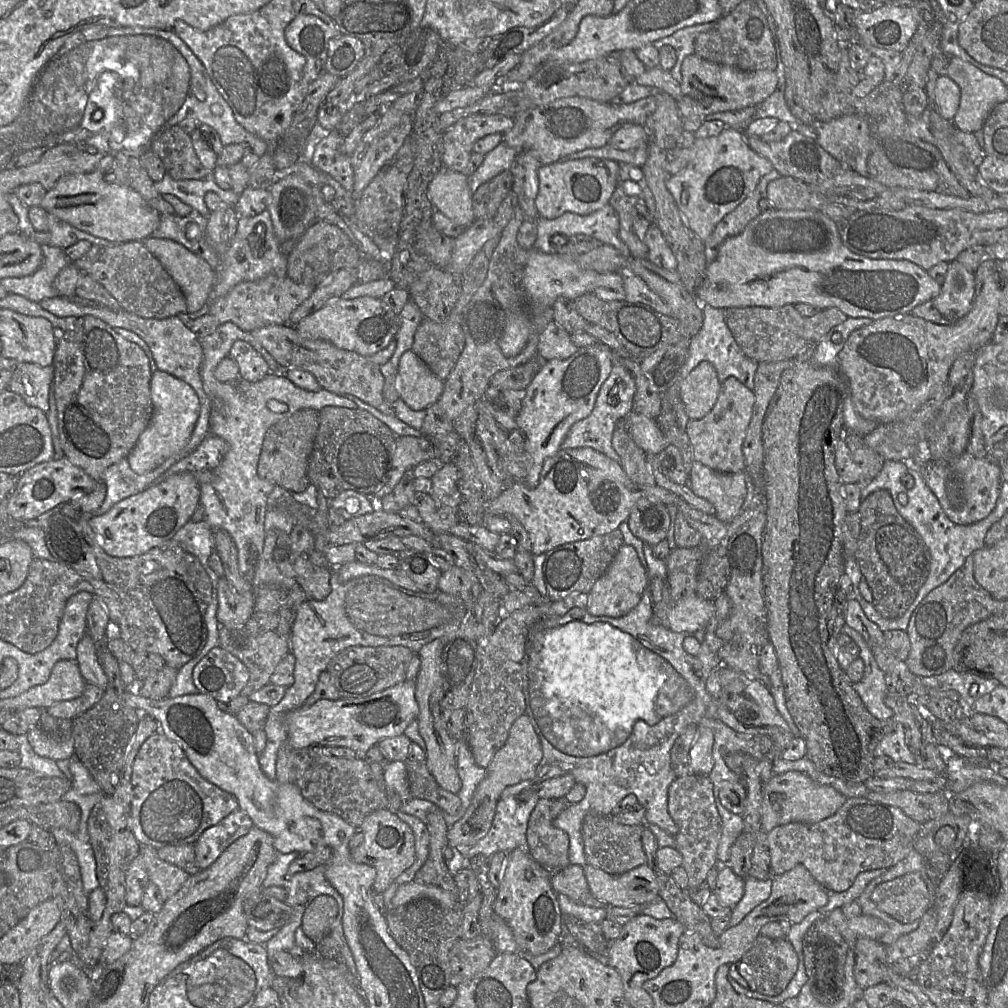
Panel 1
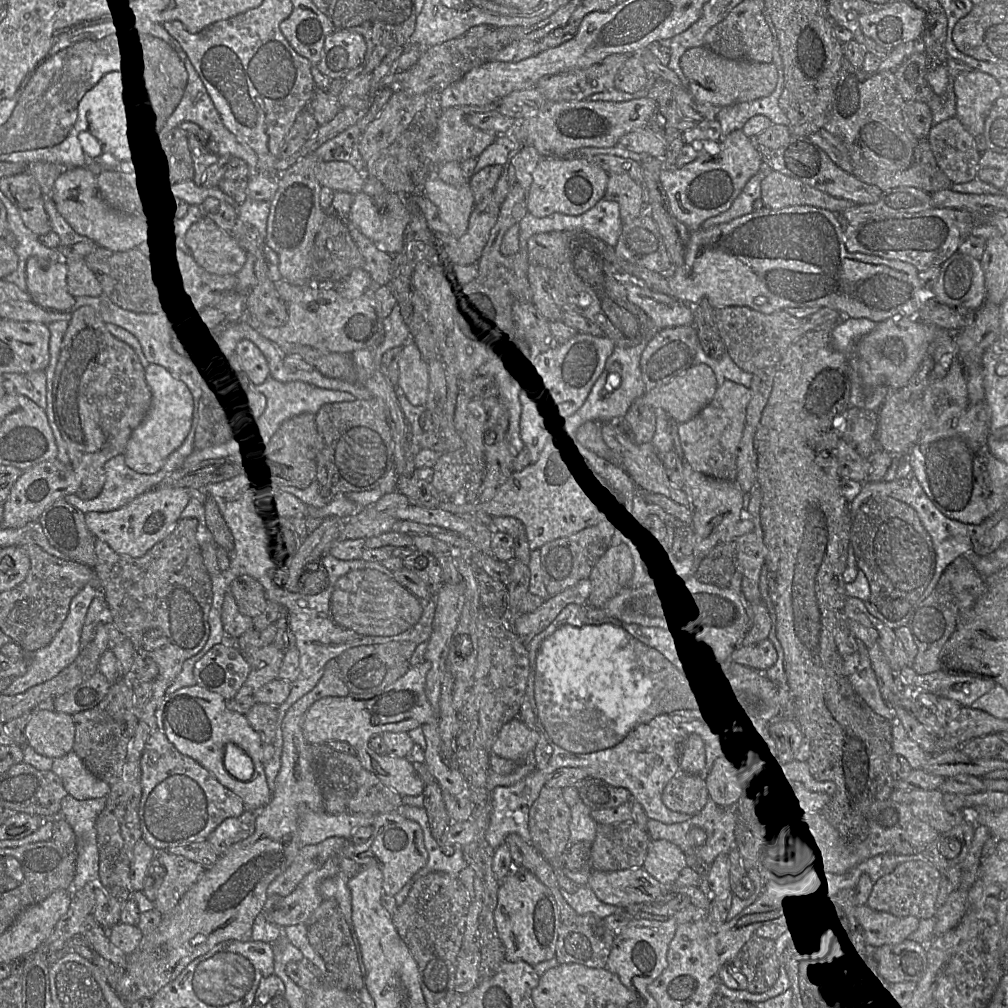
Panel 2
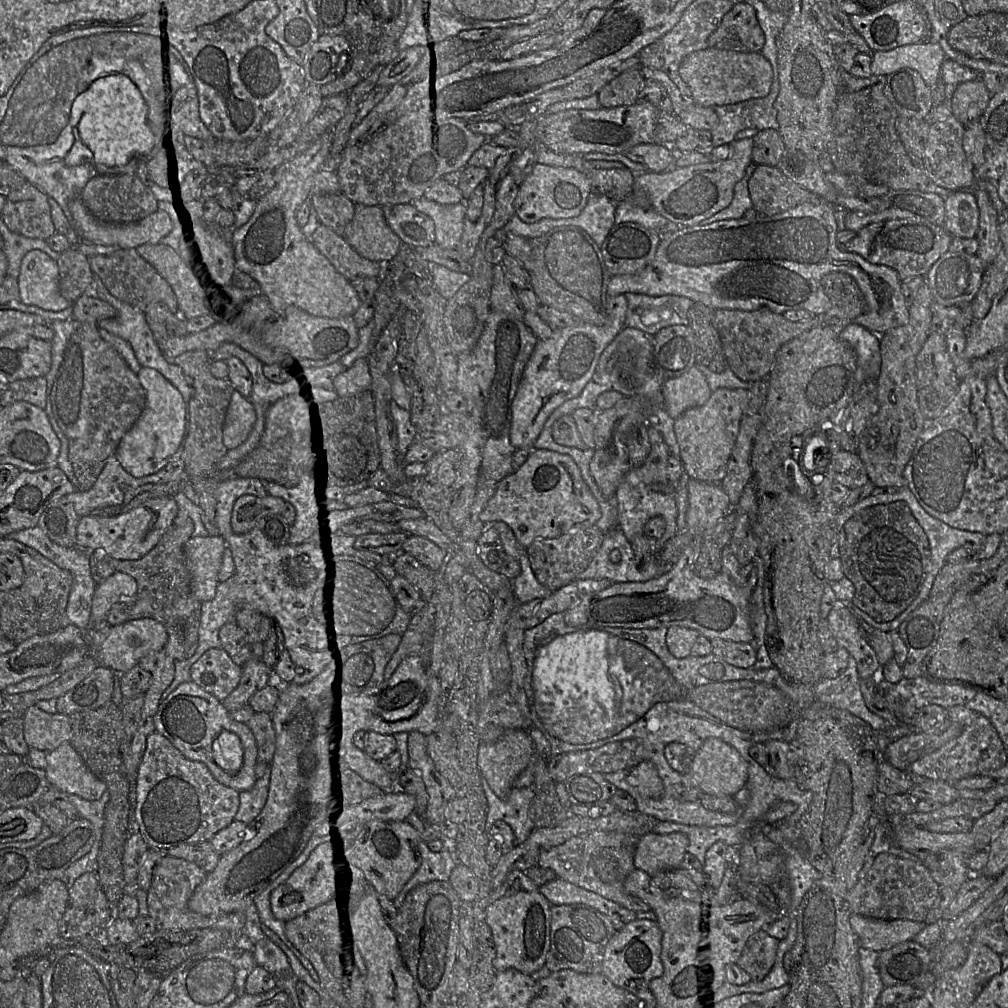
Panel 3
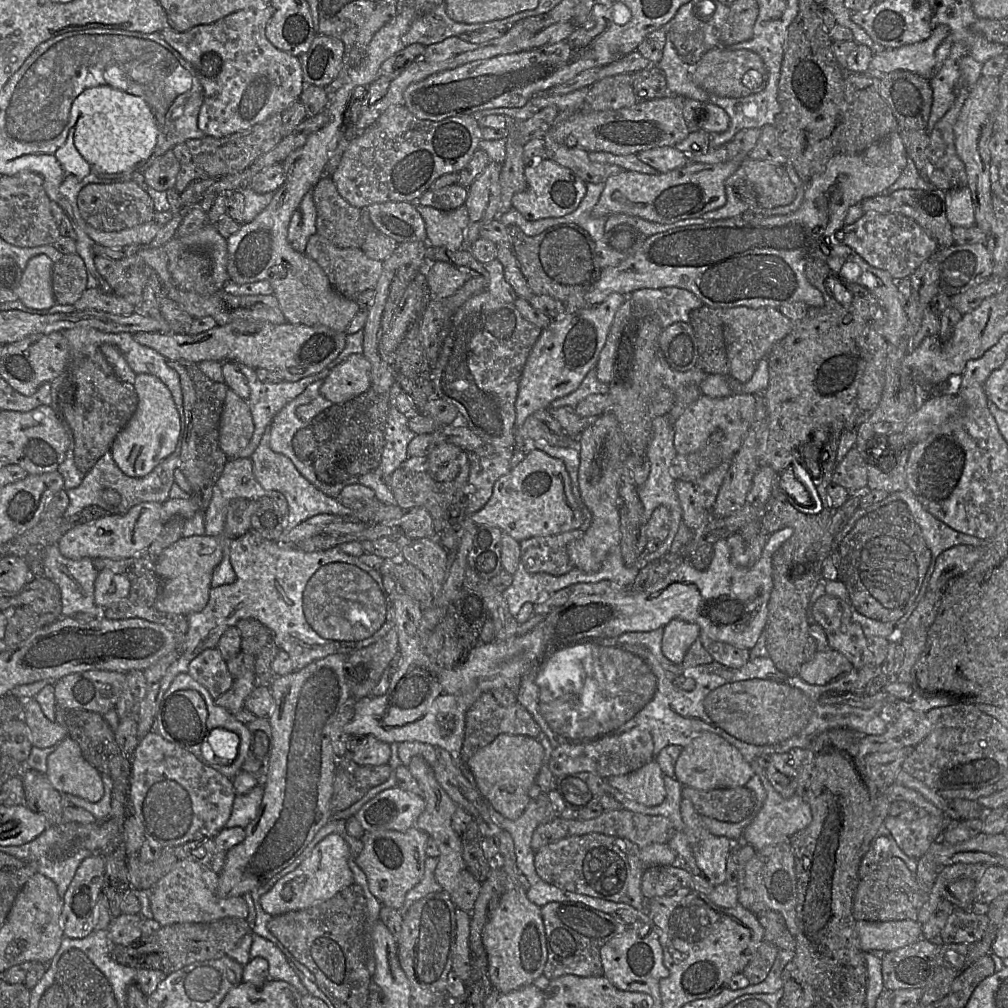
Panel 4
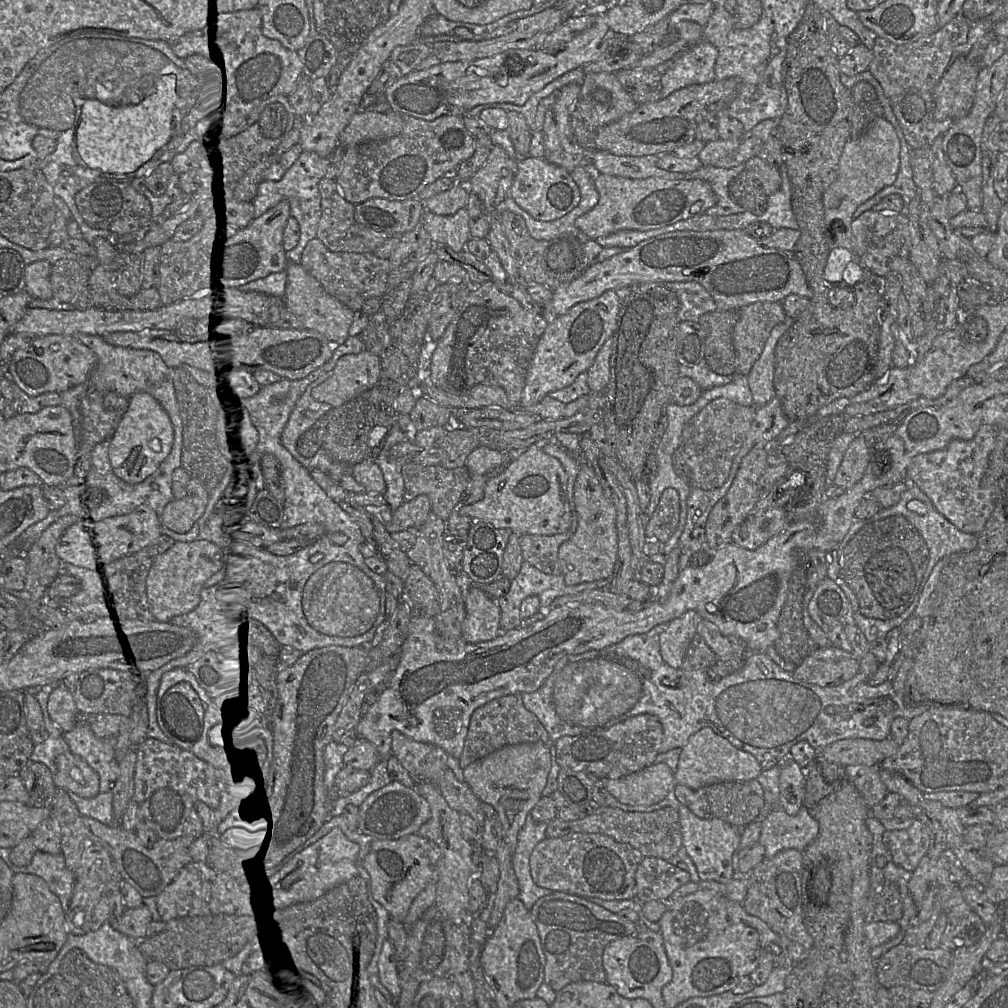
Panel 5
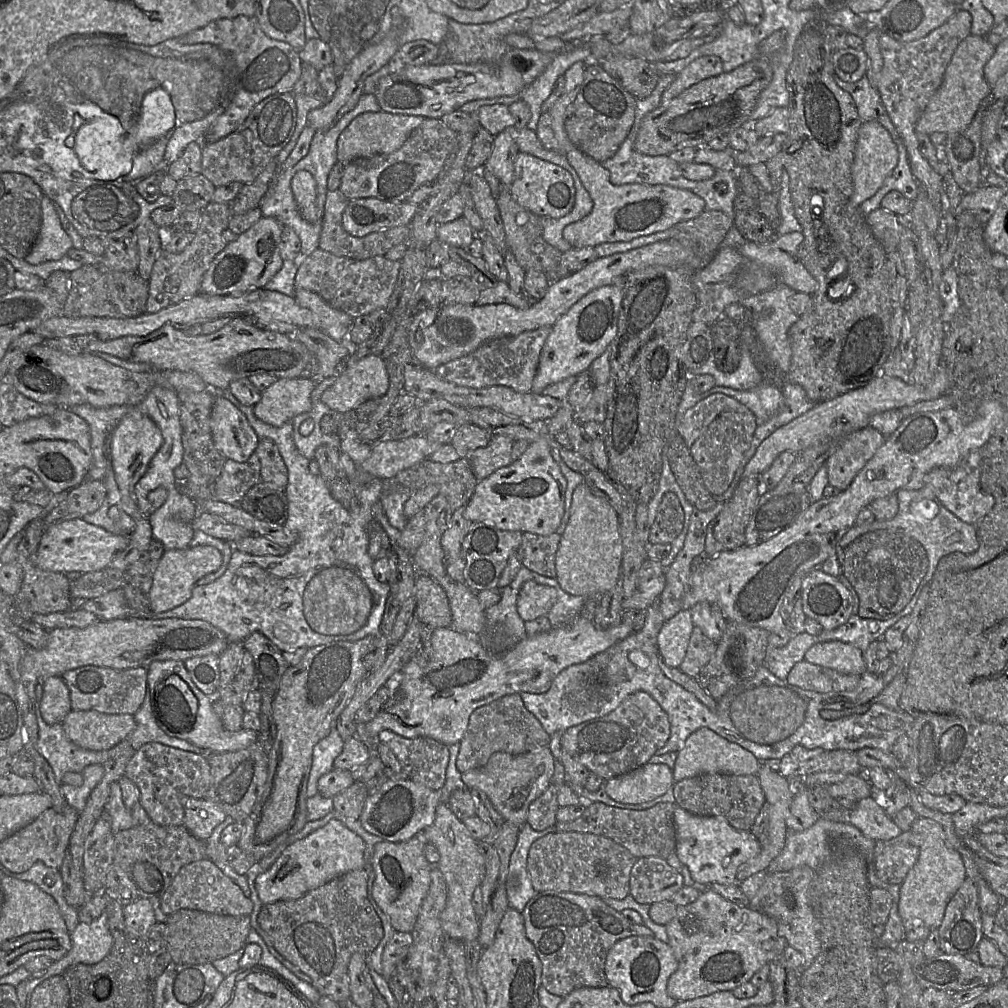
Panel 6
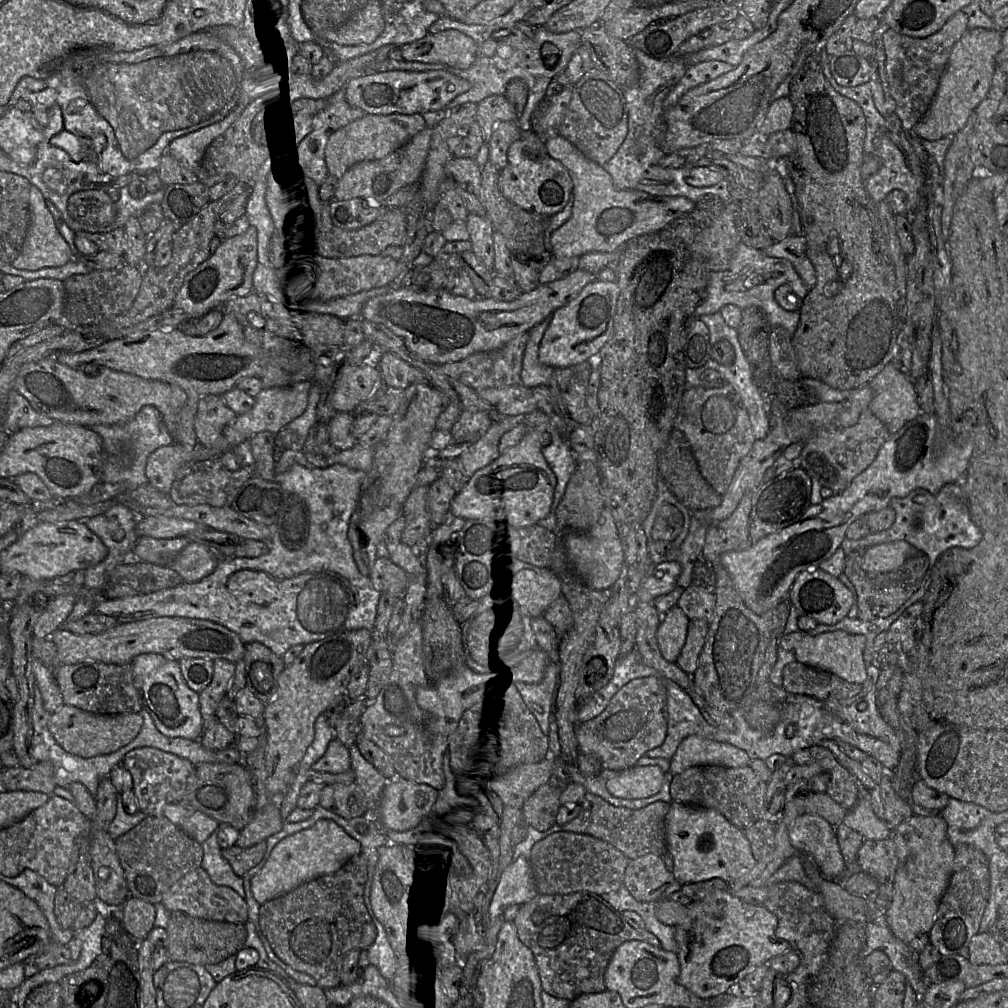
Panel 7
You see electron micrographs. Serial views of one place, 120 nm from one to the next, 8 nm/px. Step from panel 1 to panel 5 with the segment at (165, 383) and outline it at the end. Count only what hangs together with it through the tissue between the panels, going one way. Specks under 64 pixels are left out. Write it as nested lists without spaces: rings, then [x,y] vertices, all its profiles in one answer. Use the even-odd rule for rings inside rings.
[[[137,392],[129,398],[126,413],[109,443],[109,459],[117,477],[129,484],[138,484],[153,474],[169,455],[174,430],[168,413],[147,392]]]

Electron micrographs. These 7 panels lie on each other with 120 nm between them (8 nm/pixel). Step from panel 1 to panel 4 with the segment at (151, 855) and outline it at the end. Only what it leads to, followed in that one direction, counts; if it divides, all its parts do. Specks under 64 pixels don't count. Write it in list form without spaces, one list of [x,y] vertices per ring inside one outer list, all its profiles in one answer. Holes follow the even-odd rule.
[[[178,860],[150,891],[150,907],[161,926],[177,923],[206,923],[226,917],[247,919],[248,906],[242,896],[219,898],[216,895],[219,874],[207,867],[190,861]]]

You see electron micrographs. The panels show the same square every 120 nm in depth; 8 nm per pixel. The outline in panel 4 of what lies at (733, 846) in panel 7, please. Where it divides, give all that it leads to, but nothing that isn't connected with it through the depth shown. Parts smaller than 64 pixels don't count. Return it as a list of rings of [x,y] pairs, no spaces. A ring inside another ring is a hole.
[[[683,799],[680,806],[684,822],[683,832],[692,849],[700,873],[713,885],[726,881],[726,864],[733,842],[724,836],[715,836],[702,822],[691,801]]]

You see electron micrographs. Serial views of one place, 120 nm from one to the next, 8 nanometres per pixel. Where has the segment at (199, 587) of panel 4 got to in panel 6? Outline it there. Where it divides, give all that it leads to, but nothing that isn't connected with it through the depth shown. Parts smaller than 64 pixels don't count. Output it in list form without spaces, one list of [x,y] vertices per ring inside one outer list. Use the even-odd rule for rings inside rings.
[[[199,545],[182,550],[166,550],[153,575],[153,583],[149,592],[152,612],[166,612],[176,608],[192,595],[196,582],[202,577],[217,571],[223,562],[221,552],[212,546]]]

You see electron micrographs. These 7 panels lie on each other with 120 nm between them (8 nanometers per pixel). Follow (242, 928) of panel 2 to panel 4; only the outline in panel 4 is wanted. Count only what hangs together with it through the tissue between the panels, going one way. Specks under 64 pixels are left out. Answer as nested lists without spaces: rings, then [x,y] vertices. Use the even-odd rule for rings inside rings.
[[[332,654],[300,670],[273,679],[270,685],[273,709],[268,718],[272,732],[272,751],[263,798],[256,818],[244,828],[245,839],[226,852],[216,889],[219,898],[243,896],[265,885],[291,864],[316,833],[331,820],[331,798],[338,758],[333,752],[330,730],[343,706],[352,700],[344,673],[346,657],[344,654]]]

